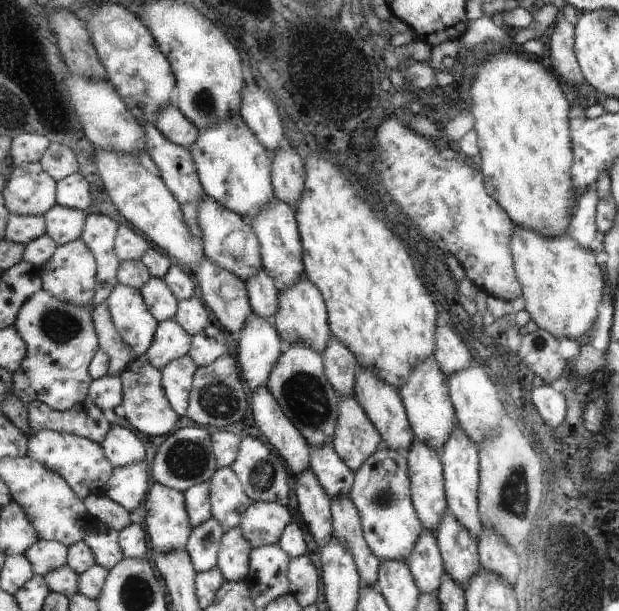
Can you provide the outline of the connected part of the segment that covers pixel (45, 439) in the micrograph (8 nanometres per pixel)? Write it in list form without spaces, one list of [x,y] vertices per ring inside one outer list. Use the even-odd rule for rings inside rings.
[[[50,429],[33,432],[30,437],[29,455],[66,478],[70,486],[74,487],[74,492],[83,499],[106,492],[115,471],[114,465],[99,442],[77,434]]]

